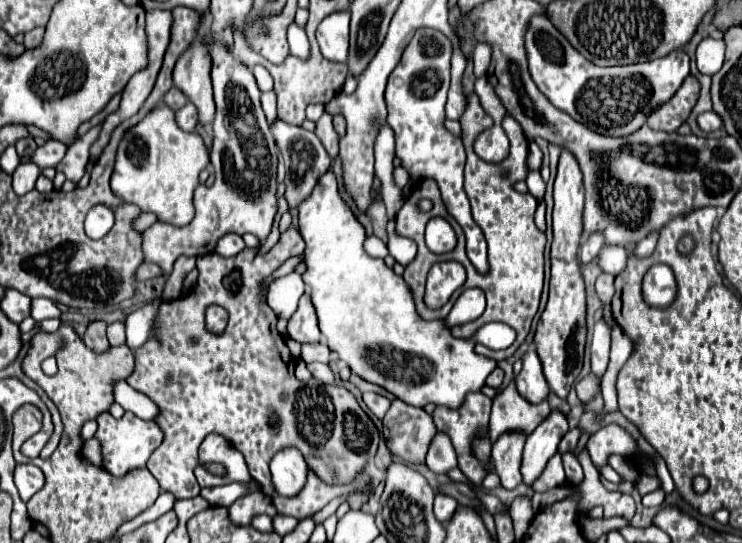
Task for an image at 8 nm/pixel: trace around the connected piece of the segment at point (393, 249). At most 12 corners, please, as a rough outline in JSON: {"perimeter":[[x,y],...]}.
{"perimeter":[[389,221],[389,253],[407,265],[417,253],[411,239],[395,235],[395,225]]}

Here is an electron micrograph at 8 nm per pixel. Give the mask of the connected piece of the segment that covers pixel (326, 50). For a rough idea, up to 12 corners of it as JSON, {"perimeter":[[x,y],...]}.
{"perimeter":[[349,11],[331,13],[317,27],[325,59],[347,63]]}

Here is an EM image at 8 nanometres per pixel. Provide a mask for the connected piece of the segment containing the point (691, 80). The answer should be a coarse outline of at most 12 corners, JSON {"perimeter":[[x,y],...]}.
{"perimeter":[[689,75],[677,93],[647,117],[647,125],[677,131],[691,115],[701,85]]}

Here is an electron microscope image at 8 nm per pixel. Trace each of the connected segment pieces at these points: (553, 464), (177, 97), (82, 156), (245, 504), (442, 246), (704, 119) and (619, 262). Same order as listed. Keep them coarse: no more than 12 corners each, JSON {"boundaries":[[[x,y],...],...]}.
{"boundaries":[[[561,453],[549,459],[531,489],[543,493],[565,483]],[[177,87],[165,95],[167,103],[173,111],[187,103],[183,91]],[[101,123],[79,137],[55,167],[79,183]],[[255,493],[229,505],[237,527],[257,515],[277,515],[271,497]],[[443,217],[427,223],[427,247],[433,253],[453,251],[457,235]],[[715,111],[699,115],[705,133],[723,129],[723,119]],[[603,247],[599,265],[611,275],[627,267],[627,251]]]}

